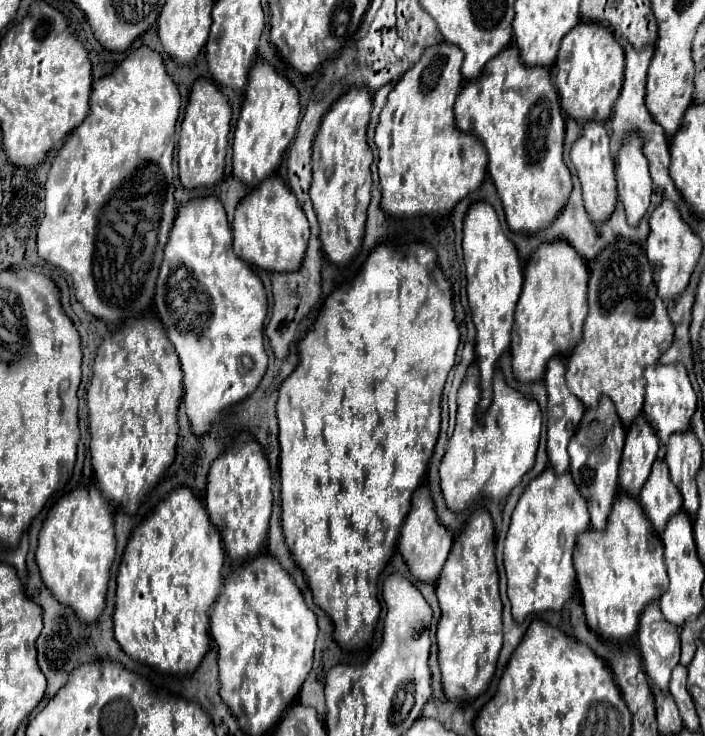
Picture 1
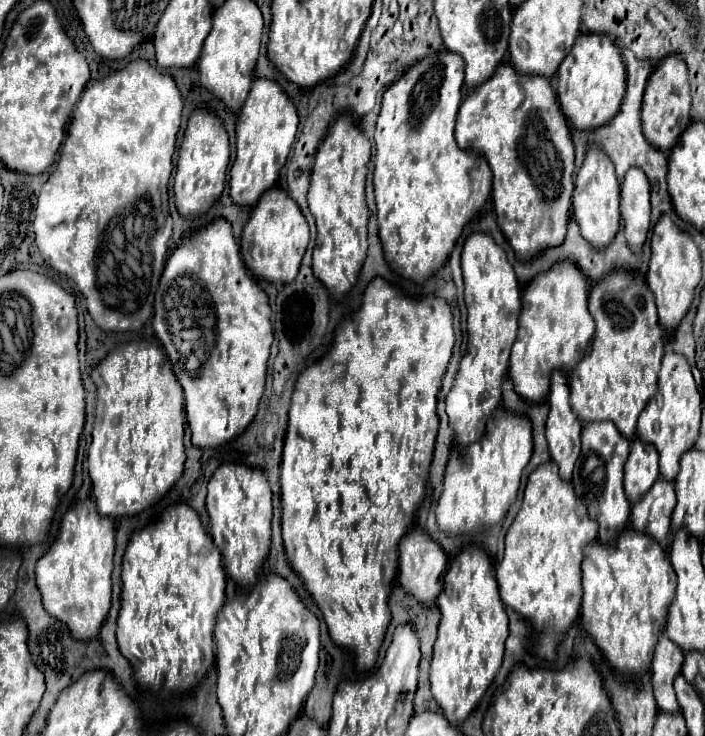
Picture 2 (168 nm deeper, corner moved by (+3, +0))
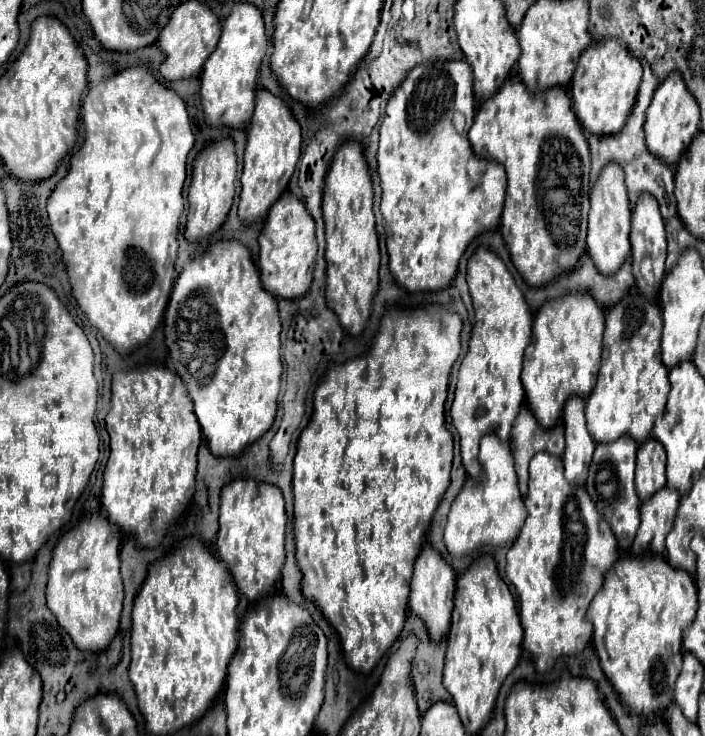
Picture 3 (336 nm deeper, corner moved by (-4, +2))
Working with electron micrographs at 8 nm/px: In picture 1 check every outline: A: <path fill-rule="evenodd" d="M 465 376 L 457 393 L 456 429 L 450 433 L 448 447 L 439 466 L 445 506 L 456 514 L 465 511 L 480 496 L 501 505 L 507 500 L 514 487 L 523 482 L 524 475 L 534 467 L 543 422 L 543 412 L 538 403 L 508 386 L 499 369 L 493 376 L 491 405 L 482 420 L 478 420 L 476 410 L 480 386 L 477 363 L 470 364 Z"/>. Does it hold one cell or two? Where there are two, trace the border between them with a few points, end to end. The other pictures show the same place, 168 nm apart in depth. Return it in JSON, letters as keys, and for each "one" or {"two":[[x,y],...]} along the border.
{"A":"one"}

